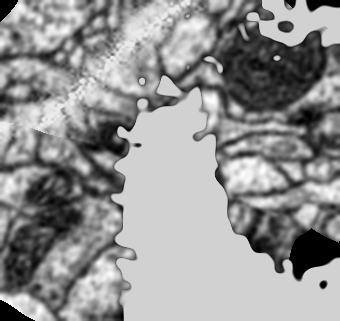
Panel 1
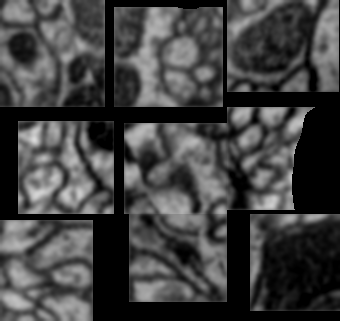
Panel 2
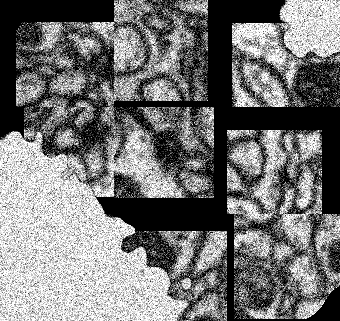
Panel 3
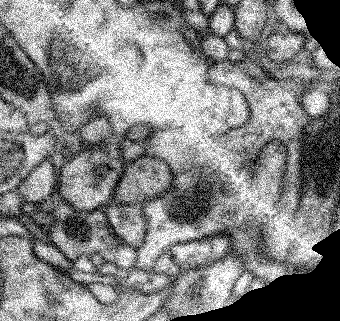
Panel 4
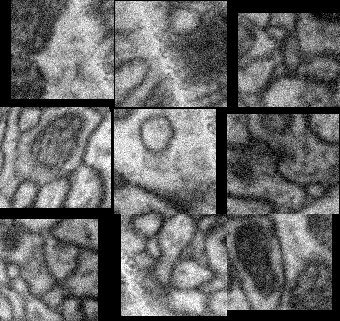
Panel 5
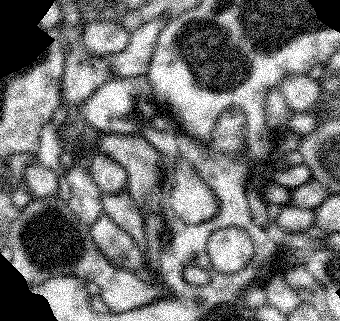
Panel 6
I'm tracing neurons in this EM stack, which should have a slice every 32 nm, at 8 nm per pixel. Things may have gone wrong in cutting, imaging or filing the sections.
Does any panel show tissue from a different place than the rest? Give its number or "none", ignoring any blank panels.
1

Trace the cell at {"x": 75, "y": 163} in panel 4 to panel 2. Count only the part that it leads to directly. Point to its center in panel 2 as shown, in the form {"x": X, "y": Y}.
{"x": 21, "y": 230}

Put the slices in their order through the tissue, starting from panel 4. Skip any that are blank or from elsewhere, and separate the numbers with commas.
4, 5, 3, 6, 2

